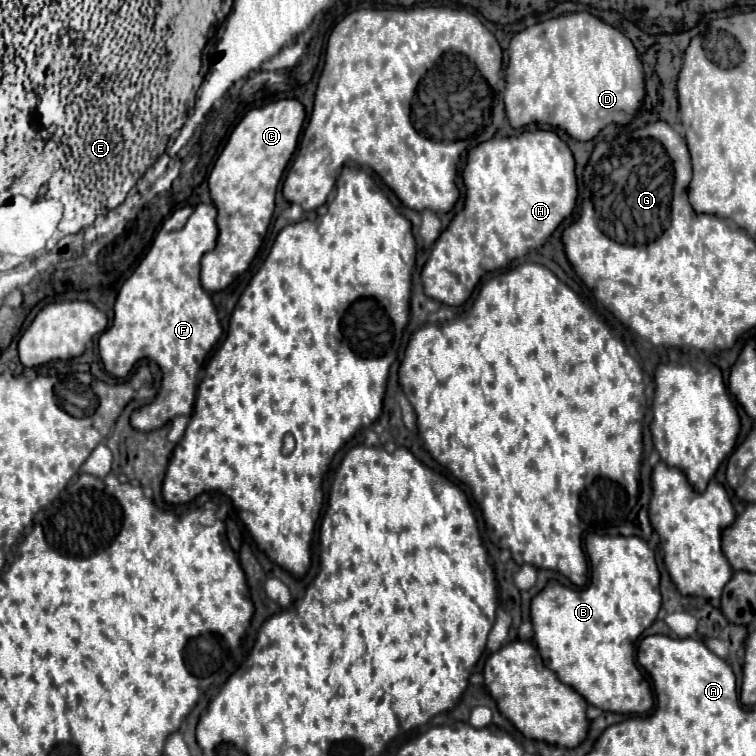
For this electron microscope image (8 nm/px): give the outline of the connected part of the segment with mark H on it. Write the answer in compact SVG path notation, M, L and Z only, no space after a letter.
M524 130L518 136L492 138L478 144L468 152L462 180L466 186L464 208L440 234L420 274L426 296L448 306L462 306L484 274L510 264L532 248L540 248L558 224L572 214L578 196L572 152L552 130Z

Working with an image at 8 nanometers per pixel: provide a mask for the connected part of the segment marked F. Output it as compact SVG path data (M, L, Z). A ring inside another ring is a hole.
M196 204L176 210L160 228L158 236L154 238L150 250L140 260L132 276L122 284L118 290L116 302L114 302L114 322L110 328L106 328L98 338L98 350L100 358L104 362L104 368L113 377L127 378L140 358L152 358L160 370L162 370L162 386L154 398L154 402L140 406L132 412L132 426L142 432L156 430L170 422L174 416L190 414L196 394L196 380L198 372L204 364L204 358L212 350L212 346L222 336L222 328L218 322L216 308L212 304L210 294L200 286L200 260L206 252L210 252L216 246L216 208L214 204Z

